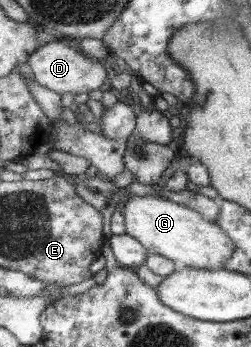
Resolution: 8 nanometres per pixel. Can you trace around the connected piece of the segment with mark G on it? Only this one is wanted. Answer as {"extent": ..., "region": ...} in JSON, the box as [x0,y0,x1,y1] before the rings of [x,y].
{"extent":[123,195,234,270],"region":[[[133,195],[123,207],[126,234],[134,236],[148,249],[150,254],[161,255],[174,261],[180,267],[206,270],[224,270],[225,263],[234,253],[234,242],[230,236],[216,223],[207,220],[199,211],[186,207],[160,196]]]}

